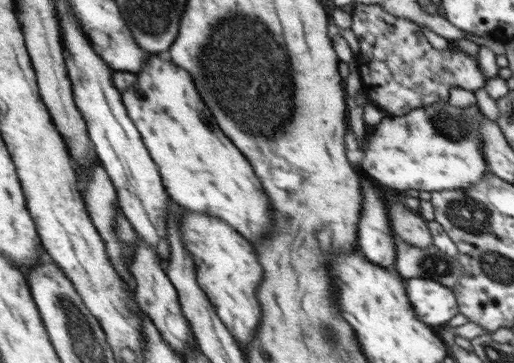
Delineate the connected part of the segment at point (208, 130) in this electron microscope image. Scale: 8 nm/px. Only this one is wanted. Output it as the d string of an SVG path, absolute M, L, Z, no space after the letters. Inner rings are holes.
M153 56L153 64L145 68L145 72L136 74L137 82L130 84L122 93L128 115L140 131L144 143L148 147L153 160L159 166L164 187L168 196L187 210L221 218L231 224L241 236L249 242L255 242L269 230L271 208L269 198L261 188L259 178L255 176L247 158L225 138L209 108L201 100L199 92L187 70L177 68L171 60L161 60Z

